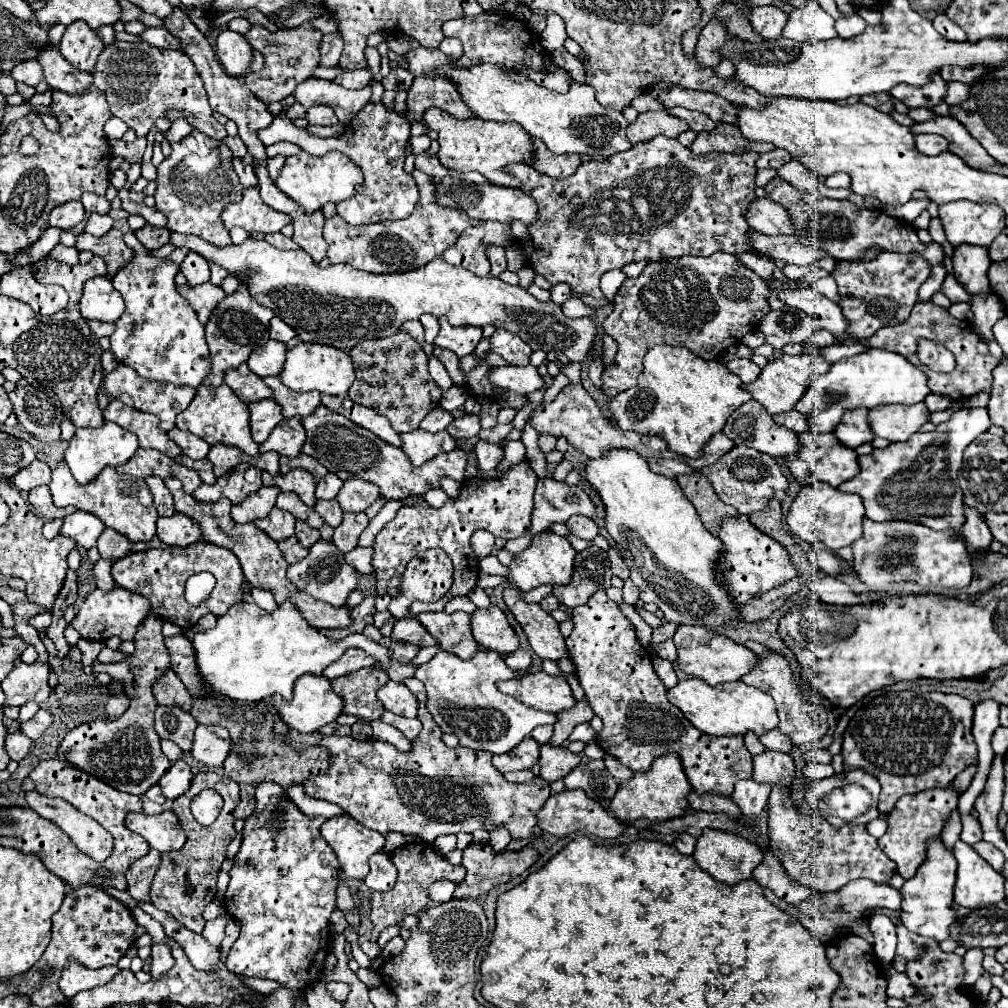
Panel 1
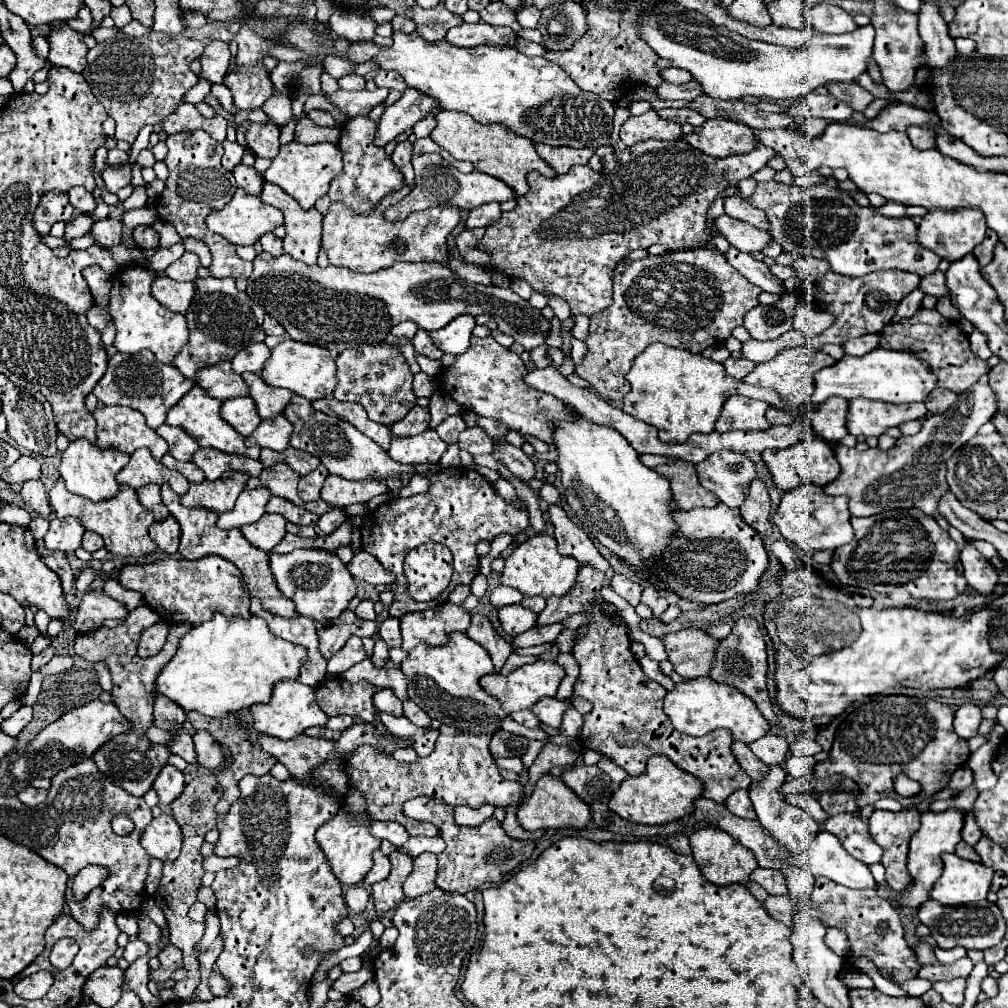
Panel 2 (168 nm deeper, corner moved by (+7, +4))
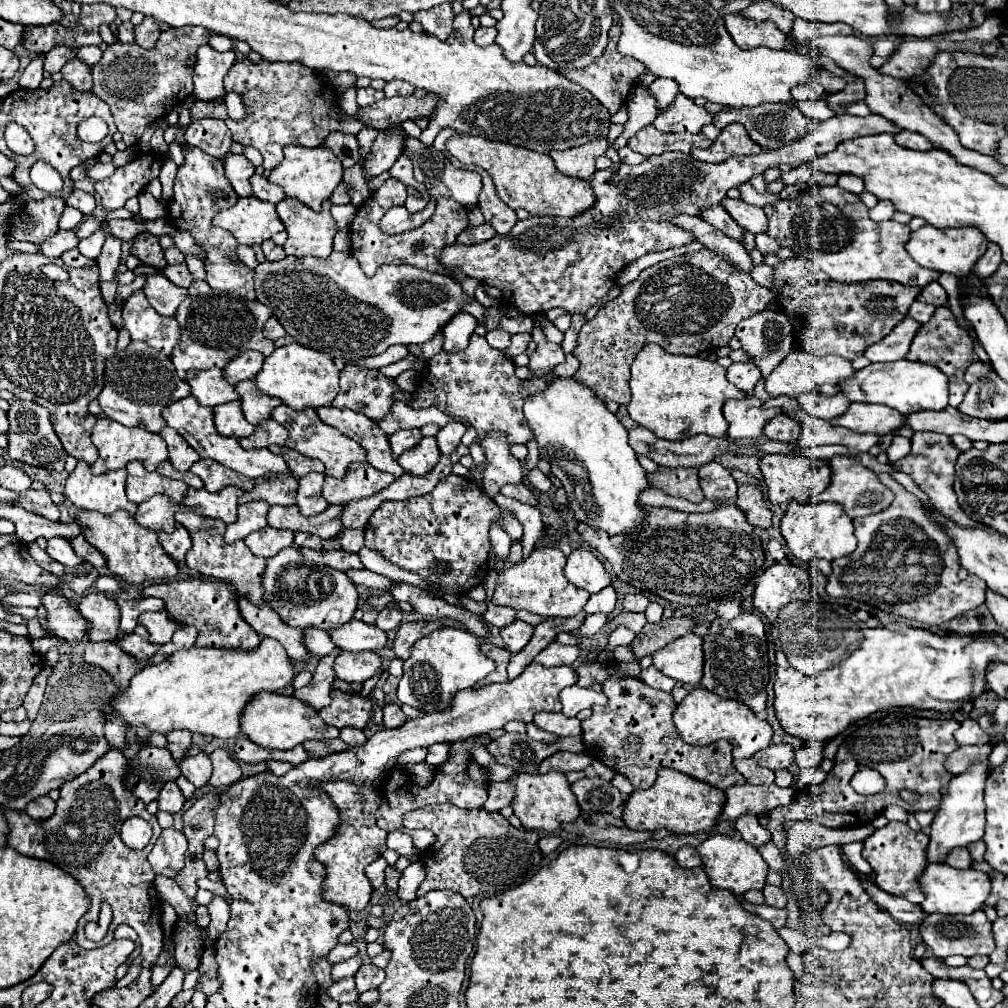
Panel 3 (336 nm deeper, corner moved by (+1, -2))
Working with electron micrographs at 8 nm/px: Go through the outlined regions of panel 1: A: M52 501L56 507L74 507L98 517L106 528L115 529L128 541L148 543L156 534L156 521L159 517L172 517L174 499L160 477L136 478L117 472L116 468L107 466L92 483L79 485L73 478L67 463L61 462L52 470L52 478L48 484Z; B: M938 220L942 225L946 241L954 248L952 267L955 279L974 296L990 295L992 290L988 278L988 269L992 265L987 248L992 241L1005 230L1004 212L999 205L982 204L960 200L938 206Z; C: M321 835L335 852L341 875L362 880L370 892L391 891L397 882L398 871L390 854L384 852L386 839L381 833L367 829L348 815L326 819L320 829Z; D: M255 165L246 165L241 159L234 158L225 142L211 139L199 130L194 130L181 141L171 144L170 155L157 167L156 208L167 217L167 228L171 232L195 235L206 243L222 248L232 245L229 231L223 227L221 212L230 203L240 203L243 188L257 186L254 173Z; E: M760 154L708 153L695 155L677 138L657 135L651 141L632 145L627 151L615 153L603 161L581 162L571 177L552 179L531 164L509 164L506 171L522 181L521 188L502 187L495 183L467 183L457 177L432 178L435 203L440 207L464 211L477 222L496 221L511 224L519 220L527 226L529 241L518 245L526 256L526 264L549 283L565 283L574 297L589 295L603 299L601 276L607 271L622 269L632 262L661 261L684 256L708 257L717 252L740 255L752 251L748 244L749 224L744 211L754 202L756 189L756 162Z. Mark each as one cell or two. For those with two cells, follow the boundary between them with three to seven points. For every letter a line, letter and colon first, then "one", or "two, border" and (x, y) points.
A: two, border (145, 478), (145, 483), (153, 500), (153, 506), (160, 516)
B: two, border (954, 248), (964, 243), (979, 245), (985, 248)
C: two, border (383, 850), (375, 852), (367, 860), (369, 870), (363, 880)
D: two, border (233, 157), (231, 160), (232, 169), (244, 187)
E: two, border (520, 189), (526, 192), (536, 205), (537, 217), (527, 226)

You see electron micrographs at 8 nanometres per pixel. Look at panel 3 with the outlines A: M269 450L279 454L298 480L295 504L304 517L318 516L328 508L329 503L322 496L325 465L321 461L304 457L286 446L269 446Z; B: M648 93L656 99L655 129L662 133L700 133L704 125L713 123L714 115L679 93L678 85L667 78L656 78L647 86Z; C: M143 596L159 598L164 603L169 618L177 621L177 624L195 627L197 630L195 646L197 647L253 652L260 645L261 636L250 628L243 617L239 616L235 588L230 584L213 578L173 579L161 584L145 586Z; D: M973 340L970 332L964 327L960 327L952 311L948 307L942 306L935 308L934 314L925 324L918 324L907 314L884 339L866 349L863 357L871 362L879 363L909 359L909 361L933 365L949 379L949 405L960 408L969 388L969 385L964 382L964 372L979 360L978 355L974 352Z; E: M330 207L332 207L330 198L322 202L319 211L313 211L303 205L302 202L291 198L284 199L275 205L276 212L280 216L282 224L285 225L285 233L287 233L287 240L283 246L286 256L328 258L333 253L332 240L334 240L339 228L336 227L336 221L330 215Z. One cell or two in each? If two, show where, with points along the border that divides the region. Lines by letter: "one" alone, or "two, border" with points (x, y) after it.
A: two, border (324, 474), (312, 471), (297, 478)
B: two, border (678, 92), (668, 106), (658, 113)
C: one
D: two, border (920, 324), (909, 345), (905, 358)
E: one

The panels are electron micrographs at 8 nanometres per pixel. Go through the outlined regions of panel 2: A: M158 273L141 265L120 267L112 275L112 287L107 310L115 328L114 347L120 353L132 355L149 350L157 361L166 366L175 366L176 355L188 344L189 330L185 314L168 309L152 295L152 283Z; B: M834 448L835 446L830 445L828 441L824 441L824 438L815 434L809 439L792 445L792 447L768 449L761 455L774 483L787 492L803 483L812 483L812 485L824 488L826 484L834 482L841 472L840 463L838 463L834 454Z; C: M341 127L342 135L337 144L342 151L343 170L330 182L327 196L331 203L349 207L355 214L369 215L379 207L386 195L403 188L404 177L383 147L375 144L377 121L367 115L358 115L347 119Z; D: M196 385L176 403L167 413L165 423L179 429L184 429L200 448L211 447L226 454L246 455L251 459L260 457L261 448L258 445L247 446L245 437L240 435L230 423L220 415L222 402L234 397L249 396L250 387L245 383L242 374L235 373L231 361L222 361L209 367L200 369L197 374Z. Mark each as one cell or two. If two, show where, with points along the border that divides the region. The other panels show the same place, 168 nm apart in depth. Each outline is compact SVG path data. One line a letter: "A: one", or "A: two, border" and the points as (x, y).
A: one
B: one
C: one
D: two, border (196, 384), (203, 387), (212, 396), (223, 401)

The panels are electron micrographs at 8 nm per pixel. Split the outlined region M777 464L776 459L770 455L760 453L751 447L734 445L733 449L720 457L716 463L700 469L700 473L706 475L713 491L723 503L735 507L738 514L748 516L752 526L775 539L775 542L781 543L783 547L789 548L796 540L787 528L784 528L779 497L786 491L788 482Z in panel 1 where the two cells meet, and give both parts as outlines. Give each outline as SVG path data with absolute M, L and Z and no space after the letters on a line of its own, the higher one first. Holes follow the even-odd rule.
M734 445L716 463L700 469L700 473L706 475L713 491L723 503L735 507L738 514L749 516L750 513L761 511L774 496L781 496L786 491L788 482L777 464L776 459L770 455L751 447Z
M774 496L767 502L767 506L761 511L750 513L748 516L752 526L757 527L764 535L769 535L775 542L781 543L783 547L789 548L796 543L796 540L787 528L784 528L782 519L782 509L780 505L781 497Z

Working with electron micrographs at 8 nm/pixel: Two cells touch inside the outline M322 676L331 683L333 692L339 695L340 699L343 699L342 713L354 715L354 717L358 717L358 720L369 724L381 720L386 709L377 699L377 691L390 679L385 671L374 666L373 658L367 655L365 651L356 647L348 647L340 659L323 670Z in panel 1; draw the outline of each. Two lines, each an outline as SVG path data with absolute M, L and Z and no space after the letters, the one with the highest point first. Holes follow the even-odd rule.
M348 647L340 659L328 665L322 676L331 682L332 679L352 675L356 671L367 667L374 667L374 660L362 649Z
M374 666L332 679L330 683L333 692L343 699L342 713L354 715L358 720L370 724L381 720L386 711L377 699L377 691L389 680L385 671Z

